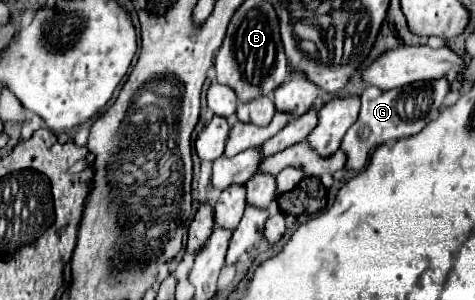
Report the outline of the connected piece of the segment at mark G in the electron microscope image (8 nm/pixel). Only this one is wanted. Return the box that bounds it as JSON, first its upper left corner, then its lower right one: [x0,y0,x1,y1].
[340,79,448,171]

